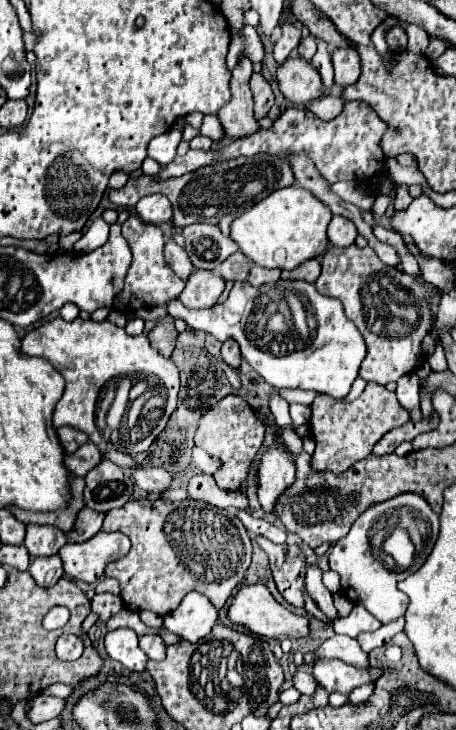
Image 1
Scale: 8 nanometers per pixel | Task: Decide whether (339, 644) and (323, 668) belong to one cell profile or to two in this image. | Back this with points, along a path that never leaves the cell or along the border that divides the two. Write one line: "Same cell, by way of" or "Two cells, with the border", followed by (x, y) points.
Two cells, with the border (314, 662), (318, 659), (341, 659), (344, 663), (357, 668), (363, 668), (363, 670), (371, 668)

